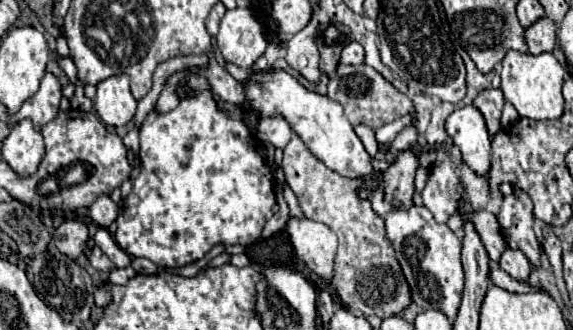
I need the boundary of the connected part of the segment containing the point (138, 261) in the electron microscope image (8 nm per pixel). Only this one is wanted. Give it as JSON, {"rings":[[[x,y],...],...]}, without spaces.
{"rings":[[[133,258],[131,262],[132,268],[139,274],[155,274],[159,268],[153,262],[146,258]]]}

